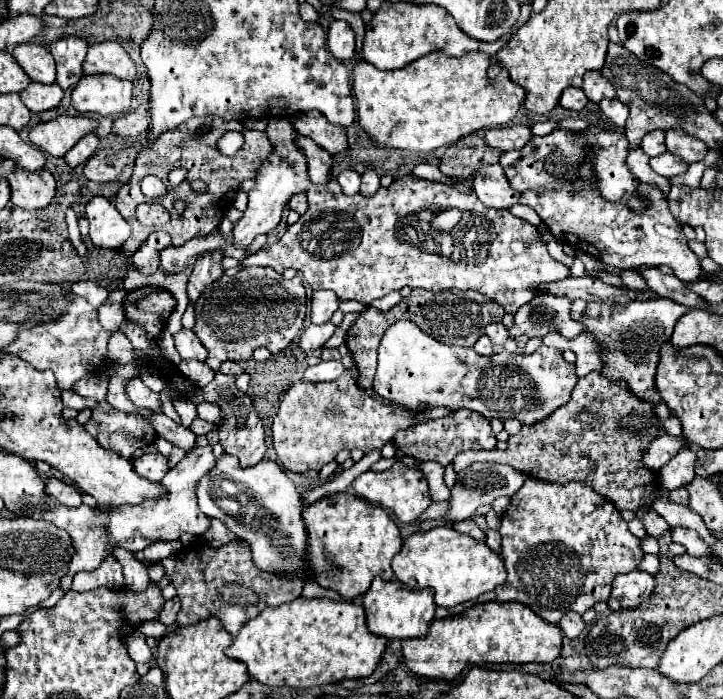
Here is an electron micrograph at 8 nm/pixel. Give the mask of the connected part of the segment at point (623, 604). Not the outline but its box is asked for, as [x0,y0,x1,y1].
[608,571,654,611]

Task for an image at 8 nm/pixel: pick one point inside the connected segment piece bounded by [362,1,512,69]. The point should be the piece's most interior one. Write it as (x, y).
(399, 33)

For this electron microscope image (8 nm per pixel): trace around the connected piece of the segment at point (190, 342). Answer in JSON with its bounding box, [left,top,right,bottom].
[174,329,208,361]

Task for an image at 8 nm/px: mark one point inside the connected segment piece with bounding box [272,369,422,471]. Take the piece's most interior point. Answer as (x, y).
(316, 420)

